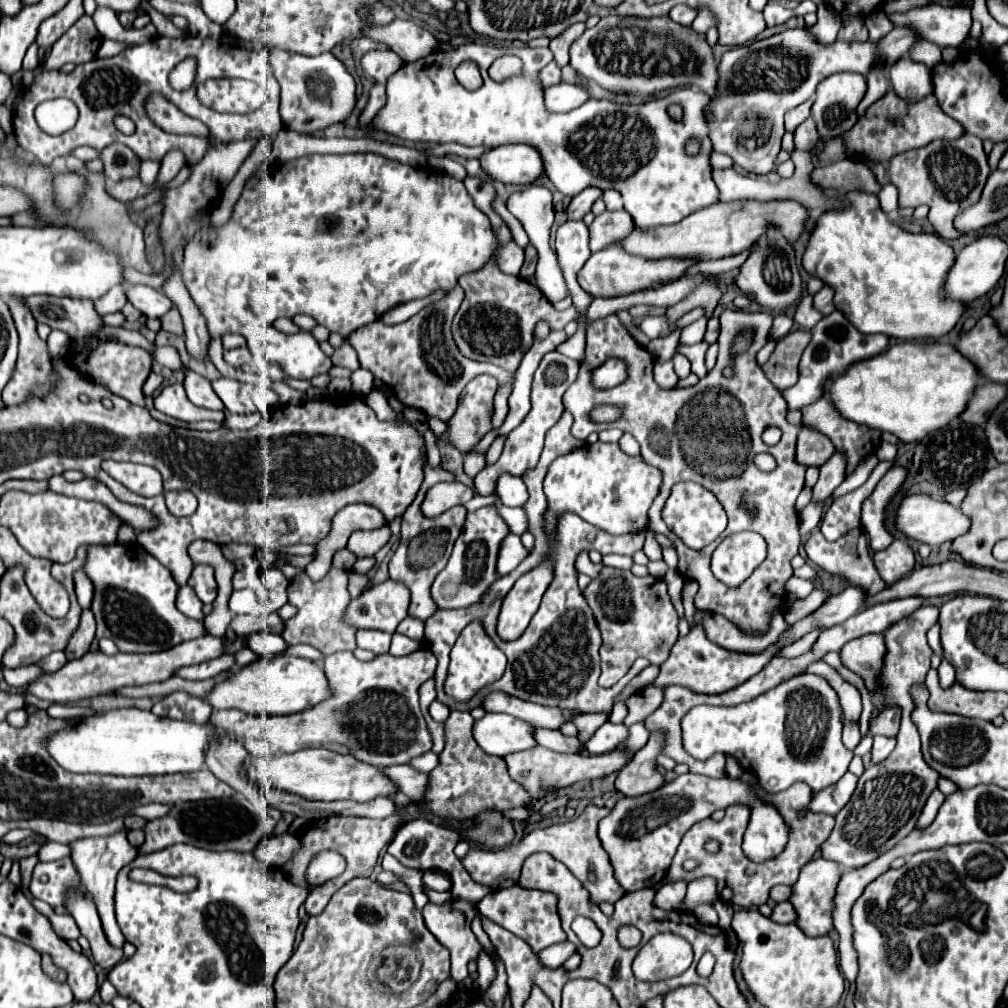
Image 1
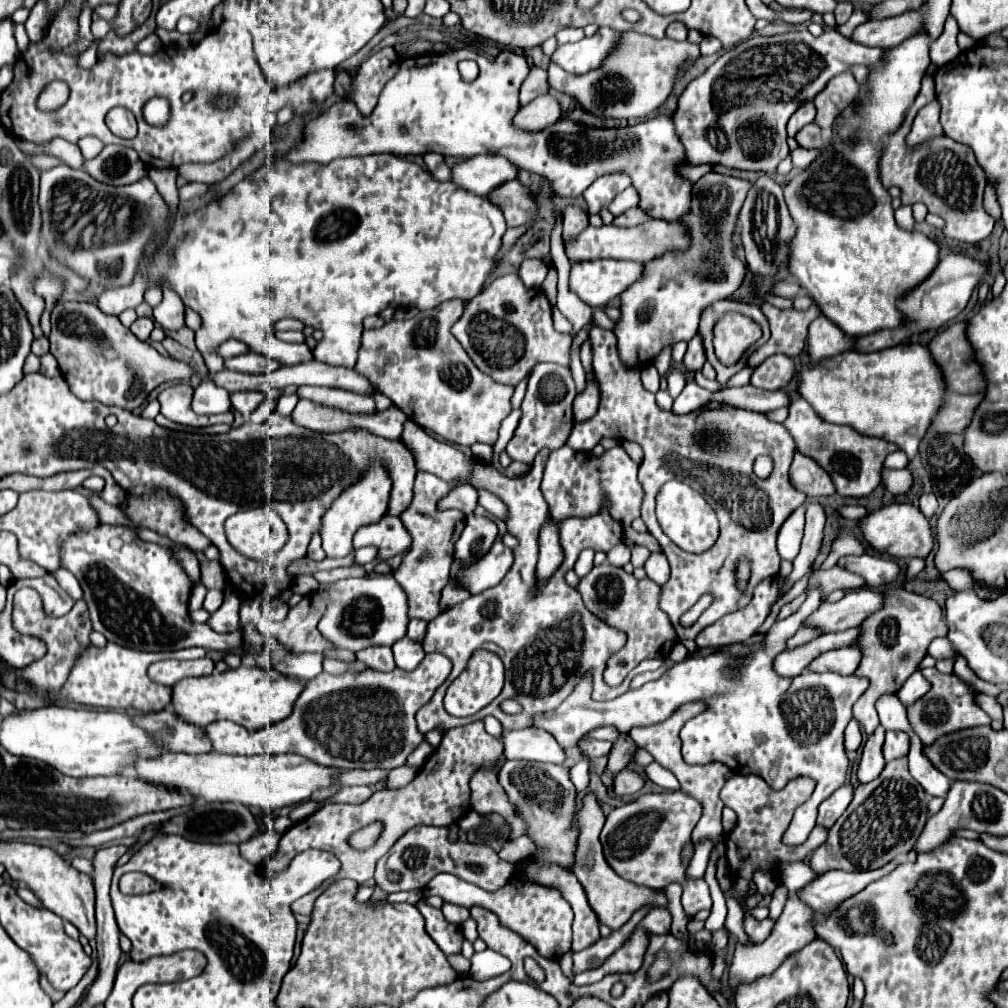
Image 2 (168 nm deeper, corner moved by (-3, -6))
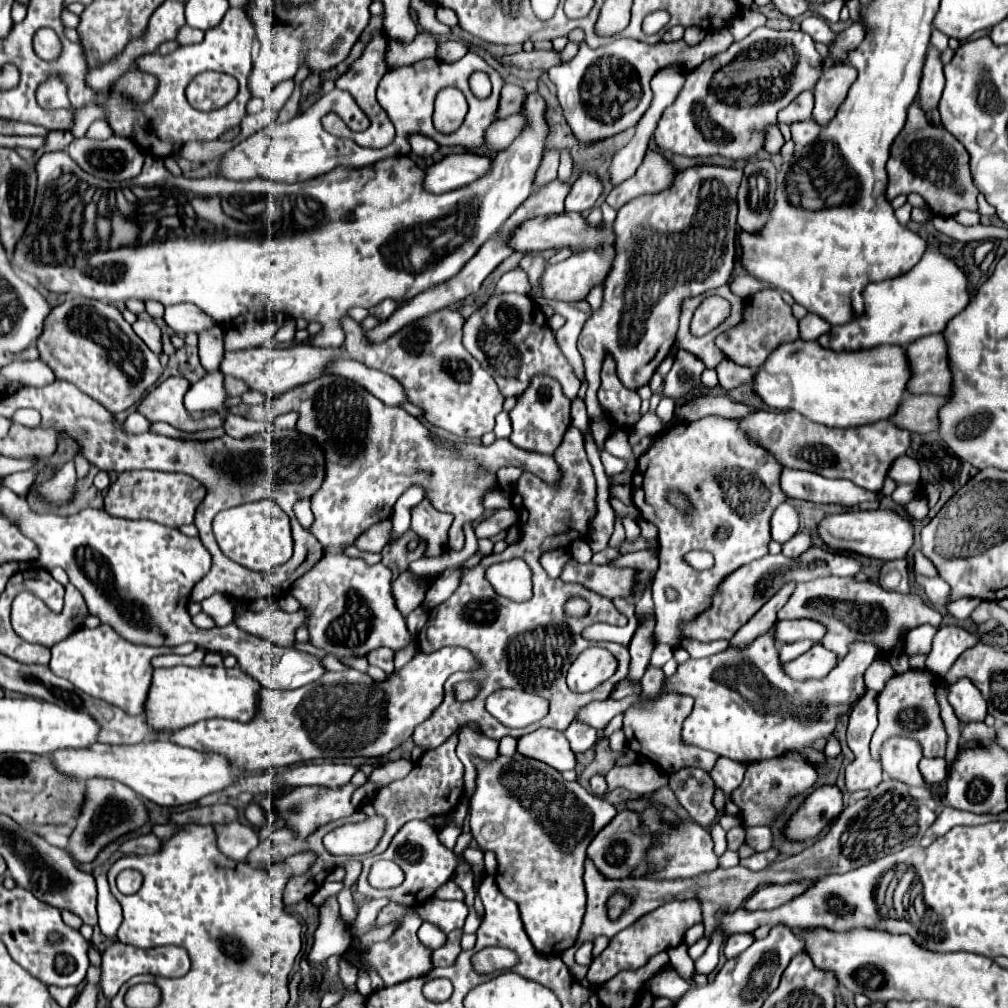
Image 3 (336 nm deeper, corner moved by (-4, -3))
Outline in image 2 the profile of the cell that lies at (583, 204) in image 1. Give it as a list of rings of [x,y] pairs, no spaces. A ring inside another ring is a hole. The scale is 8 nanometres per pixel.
[[[613,173],[613,175],[603,175],[601,179],[595,179],[595,183],[583,193],[587,201],[587,211],[589,213],[599,213],[603,207],[611,203],[611,199],[627,189],[631,185],[629,175]]]

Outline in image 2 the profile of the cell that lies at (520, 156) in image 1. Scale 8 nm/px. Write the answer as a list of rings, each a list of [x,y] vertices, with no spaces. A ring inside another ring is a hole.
[[[477,155],[451,167],[451,183],[477,195],[487,195],[515,177],[517,165],[501,155]]]

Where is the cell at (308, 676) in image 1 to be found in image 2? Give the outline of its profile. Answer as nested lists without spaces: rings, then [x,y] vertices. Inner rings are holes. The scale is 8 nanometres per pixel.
[[[241,665],[239,669],[229,669],[225,673],[211,673],[205,677],[185,677],[177,681],[177,685],[171,685],[173,691],[171,707],[187,723],[197,723],[197,727],[207,727],[209,723],[219,719],[229,719],[253,731],[285,719],[293,711],[293,703],[303,691],[303,687],[305,681],[289,679],[283,675],[267,675],[259,667]]]

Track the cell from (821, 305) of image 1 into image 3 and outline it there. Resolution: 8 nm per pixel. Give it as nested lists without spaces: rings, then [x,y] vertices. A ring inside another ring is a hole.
[[[766,290],[766,292],[760,292],[760,294],[752,296],[750,300],[746,300],[744,324],[718,336],[716,344],[728,354],[728,358],[732,362],[758,370],[778,346],[782,346],[786,342],[794,342],[798,338],[800,338],[798,318],[792,314],[792,308],[782,300],[778,290]]]

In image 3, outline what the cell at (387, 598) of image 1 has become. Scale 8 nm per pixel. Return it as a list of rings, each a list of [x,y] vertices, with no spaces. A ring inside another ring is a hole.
[[[344,554],[324,556],[310,572],[294,582],[292,594],[302,604],[302,608],[308,610],[308,632],[312,636],[312,644],[328,650],[334,656],[364,656],[366,652],[380,646],[398,650],[412,640],[406,628],[406,618],[402,612],[398,612],[392,596],[392,572],[384,564],[368,566],[364,560],[348,558]]]

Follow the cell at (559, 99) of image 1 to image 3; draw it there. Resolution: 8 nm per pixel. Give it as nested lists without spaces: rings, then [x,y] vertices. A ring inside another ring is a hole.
[[[512,114],[502,120],[496,120],[488,132],[486,132],[486,148],[484,152],[490,150],[504,150],[508,148],[526,128],[526,116],[524,114]]]

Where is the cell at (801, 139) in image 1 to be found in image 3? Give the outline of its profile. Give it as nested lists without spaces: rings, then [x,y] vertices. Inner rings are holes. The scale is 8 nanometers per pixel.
[[[804,120],[804,122],[798,122],[798,124],[790,124],[790,130],[792,130],[792,140],[798,146],[806,146],[806,144],[810,144],[818,138],[820,126],[814,120]]]

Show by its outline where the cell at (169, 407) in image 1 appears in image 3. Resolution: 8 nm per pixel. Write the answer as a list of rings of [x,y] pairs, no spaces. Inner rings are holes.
[[[172,376],[164,380],[160,386],[156,386],[138,406],[138,412],[142,412],[150,422],[168,422],[180,430],[198,432],[206,428],[218,428],[224,424],[224,416],[220,412],[214,412],[210,416],[202,416],[194,420],[184,404],[182,398],[188,390],[190,382],[180,376]]]

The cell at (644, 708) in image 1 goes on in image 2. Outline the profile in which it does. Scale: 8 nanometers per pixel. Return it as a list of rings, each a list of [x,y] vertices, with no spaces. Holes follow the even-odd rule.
[[[811,591],[807,601],[801,605],[801,609],[783,621],[775,621],[773,627],[763,637],[761,647],[747,657],[733,657],[729,653],[711,653],[711,655],[693,657],[693,659],[687,659],[683,663],[673,665],[657,681],[645,683],[641,689],[631,689],[613,701],[601,703],[601,701],[591,699],[591,689],[593,689],[591,671],[585,671],[581,675],[579,683],[575,685],[573,693],[559,705],[559,709],[555,709],[553,713],[539,715],[535,719],[535,727],[549,731],[559,741],[559,745],[563,747],[566,754],[563,765],[572,768],[582,758],[581,753],[577,750],[577,741],[581,737],[585,737],[587,733],[591,733],[593,729],[613,725],[621,733],[627,733],[629,727],[641,727],[641,725],[653,725],[653,723],[665,721],[683,703],[703,701],[707,705],[705,713],[699,713],[697,717],[689,719],[683,725],[681,735],[679,735],[683,741],[683,759],[687,763],[705,765],[711,761],[719,761],[719,763],[725,763],[733,773],[743,773],[743,775],[753,773],[753,775],[763,777],[773,789],[783,789],[791,779],[795,779],[799,775],[807,775],[807,777],[813,777],[817,781],[817,787],[815,787],[811,799],[799,806],[798,810],[795,810],[793,819],[785,831],[785,835],[783,835],[783,843],[801,845],[801,843],[805,843],[805,839],[809,837],[809,833],[815,827],[819,803],[823,799],[827,799],[835,789],[839,789],[845,783],[849,759],[847,759],[845,747],[843,747],[843,731],[849,725],[849,721],[853,719],[851,705],[869,687],[869,679],[857,677],[857,675],[843,677],[837,673],[801,673],[799,677],[789,679],[789,677],[779,677],[773,671],[773,659],[787,647],[787,641],[797,633],[801,621],[807,615],[811,615],[815,611],[815,607],[819,607],[819,603],[821,603],[819,593]]]

